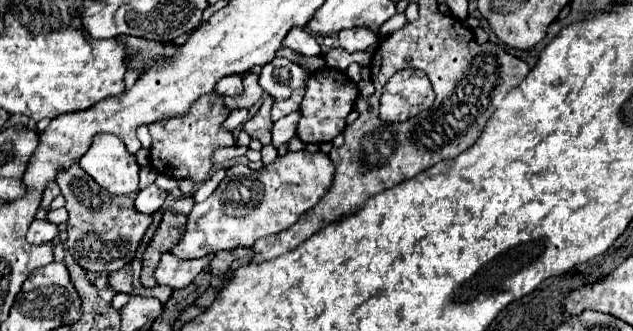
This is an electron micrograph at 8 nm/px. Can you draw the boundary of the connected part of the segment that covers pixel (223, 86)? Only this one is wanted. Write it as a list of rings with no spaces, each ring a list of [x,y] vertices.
[[[228,76],[216,84],[216,92],[222,96],[238,96],[242,94],[242,76]]]

